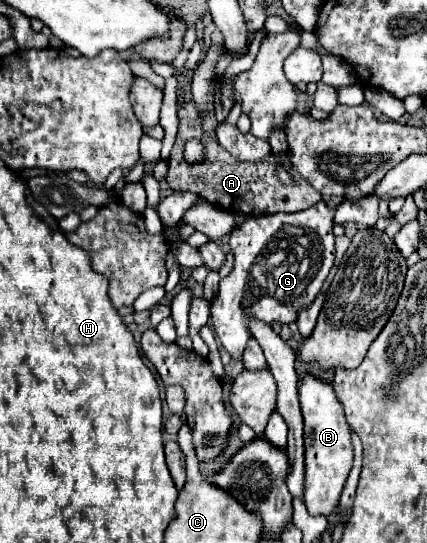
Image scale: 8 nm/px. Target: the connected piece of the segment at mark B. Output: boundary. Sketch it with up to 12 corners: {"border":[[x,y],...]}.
{"border":[[304,374],[306,492],[330,516],[352,468],[350,426],[330,382]]}

